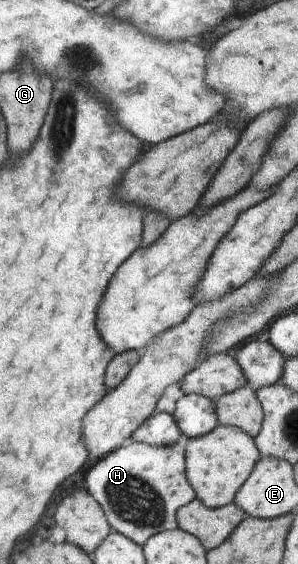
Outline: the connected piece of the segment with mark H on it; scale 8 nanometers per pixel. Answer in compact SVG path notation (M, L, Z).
M182 434L174 445L151 446L147 443L134 442L130 445L122 444L116 451L105 455L96 462L86 475L86 487L102 508L112 531L125 535L140 547L158 532L175 530L178 528L176 512L180 507L196 498L196 492L186 477L186 449L189 437Z

